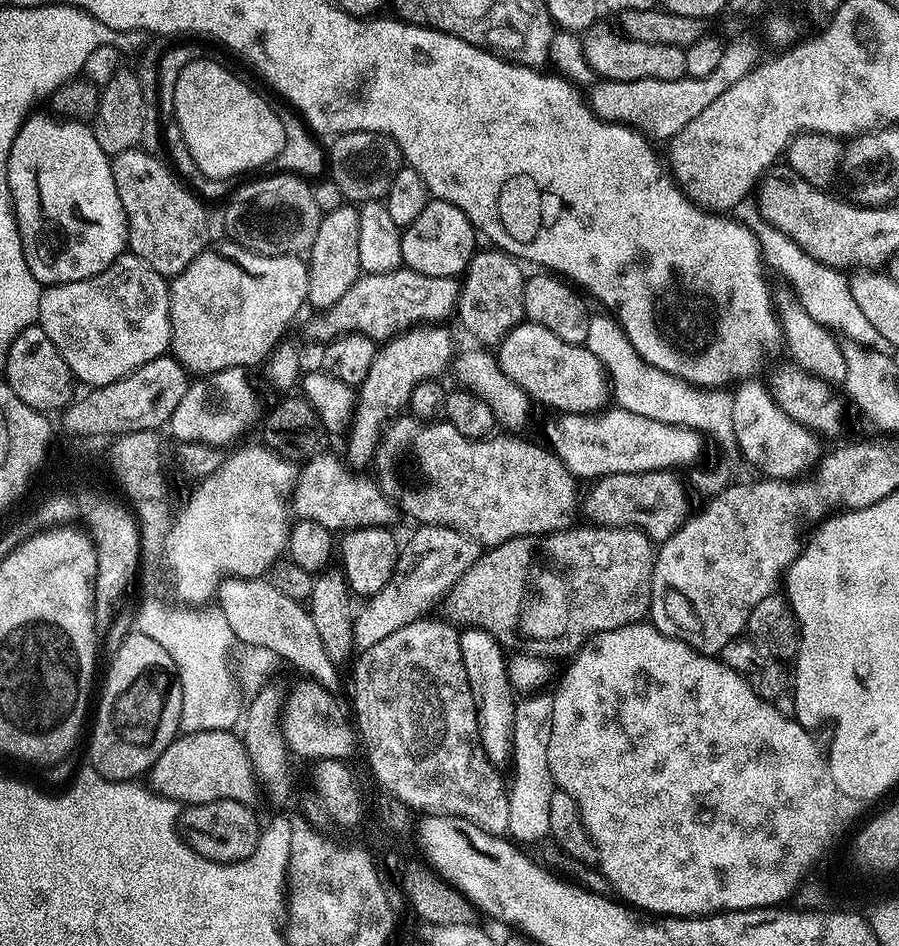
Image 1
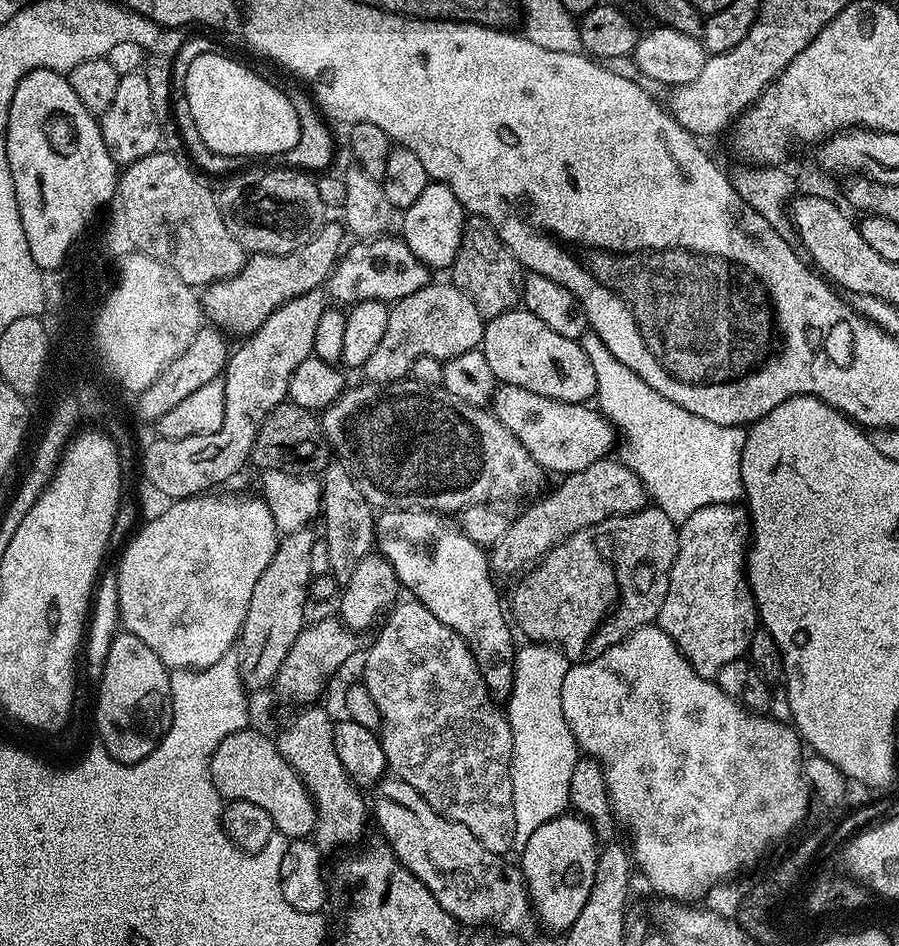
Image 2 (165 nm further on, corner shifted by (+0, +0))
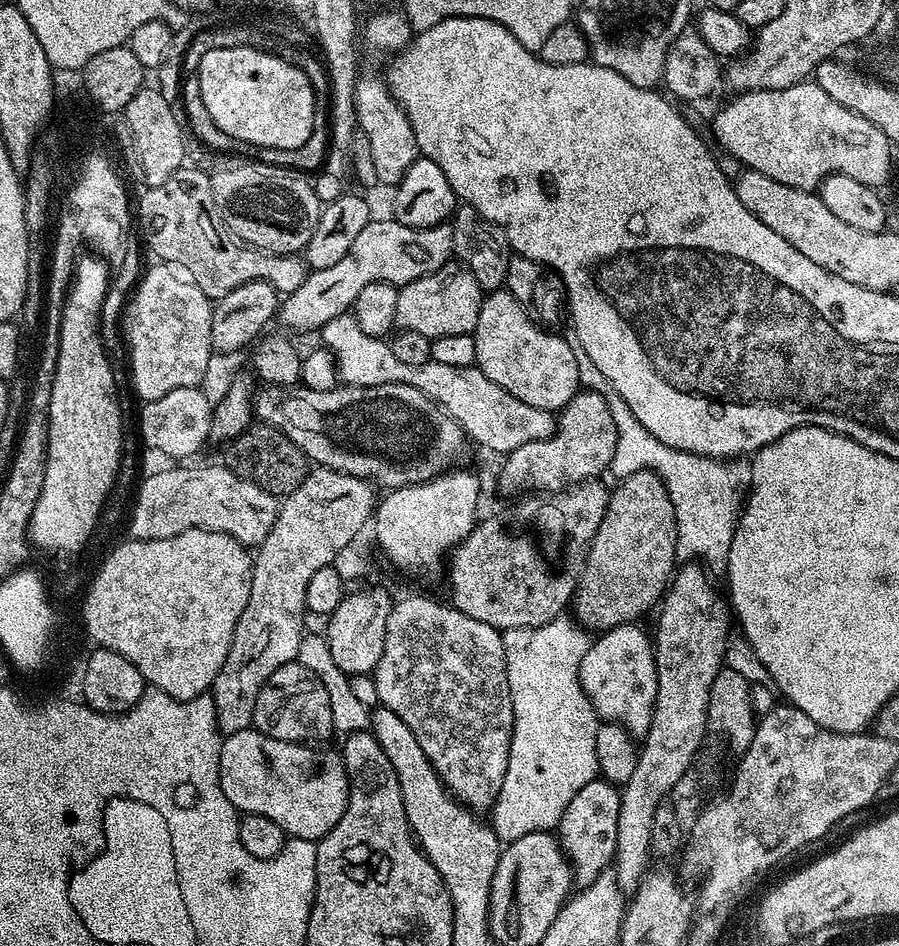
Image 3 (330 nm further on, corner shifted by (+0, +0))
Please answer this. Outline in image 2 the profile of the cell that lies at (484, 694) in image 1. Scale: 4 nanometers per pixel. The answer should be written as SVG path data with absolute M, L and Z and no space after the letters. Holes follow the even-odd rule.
M397 508L381 511L376 516L375 547L379 555L386 557L390 566L394 566L394 574L400 579L401 585L407 591L409 588L412 591L409 593L422 606L426 606L426 610L430 610L438 622L450 626L450 630L457 632L466 641L489 692L504 698L512 690L512 675L516 665L517 645L512 644L514 628L506 615L505 605L504 608L500 605L500 596L496 593L497 581L490 571L489 553L459 527L451 528L448 520L447 515L439 512L407 512Z

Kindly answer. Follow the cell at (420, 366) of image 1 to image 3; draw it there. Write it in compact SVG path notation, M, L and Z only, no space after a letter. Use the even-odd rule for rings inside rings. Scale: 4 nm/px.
M449 262L437 272L403 285L398 291L396 323L403 330L426 334L430 341L446 338L446 334L473 335L478 326L478 310L485 293L478 286L474 274L459 262Z

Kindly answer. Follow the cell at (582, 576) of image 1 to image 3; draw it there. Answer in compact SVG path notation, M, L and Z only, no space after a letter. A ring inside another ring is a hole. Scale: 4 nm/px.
M639 472L623 477L617 484L620 485L616 489L613 487L608 497L608 513L602 518L596 537L588 547L584 570L580 573L574 597L575 619L585 629L596 628L597 633L616 628L619 624L639 621L643 612L650 611L652 607L653 611L661 603L678 568L674 506L662 478L658 478L658 474L653 472Z

